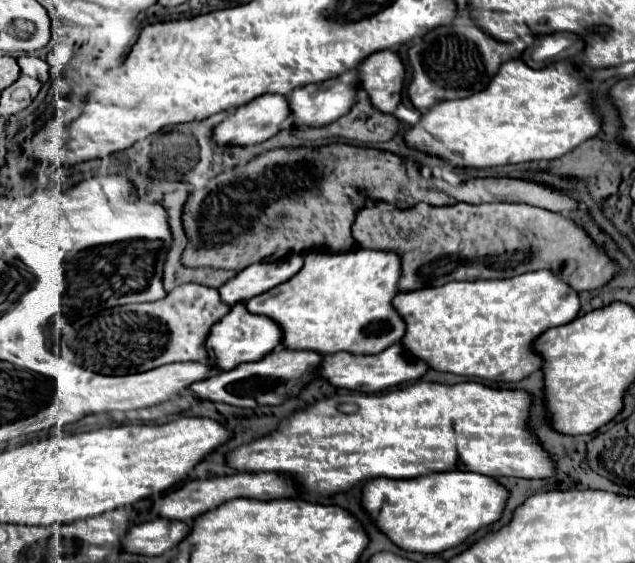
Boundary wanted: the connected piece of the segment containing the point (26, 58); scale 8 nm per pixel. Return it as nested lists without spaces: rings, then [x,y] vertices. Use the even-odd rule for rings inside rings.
[[[21,55],[17,59],[17,63],[19,63],[23,75],[35,77],[41,83],[49,81],[49,63],[45,59],[39,59],[39,57],[33,57],[33,55]]]

